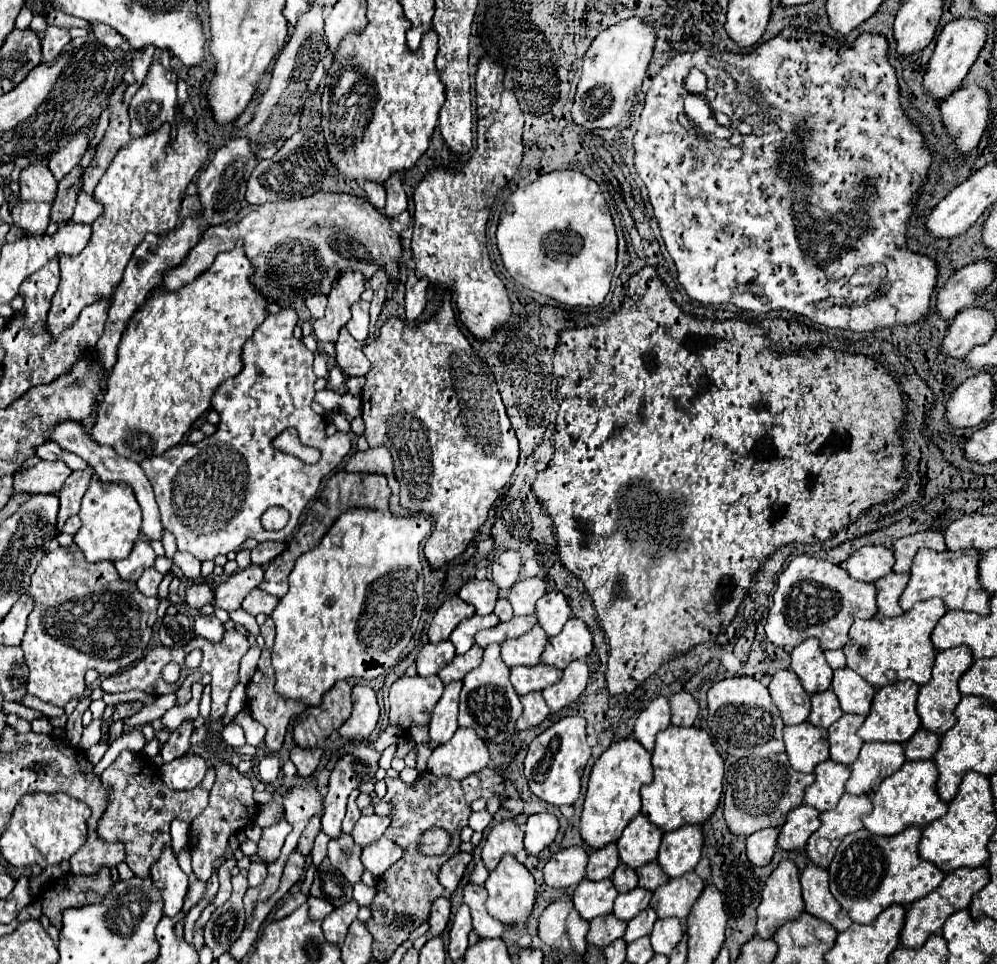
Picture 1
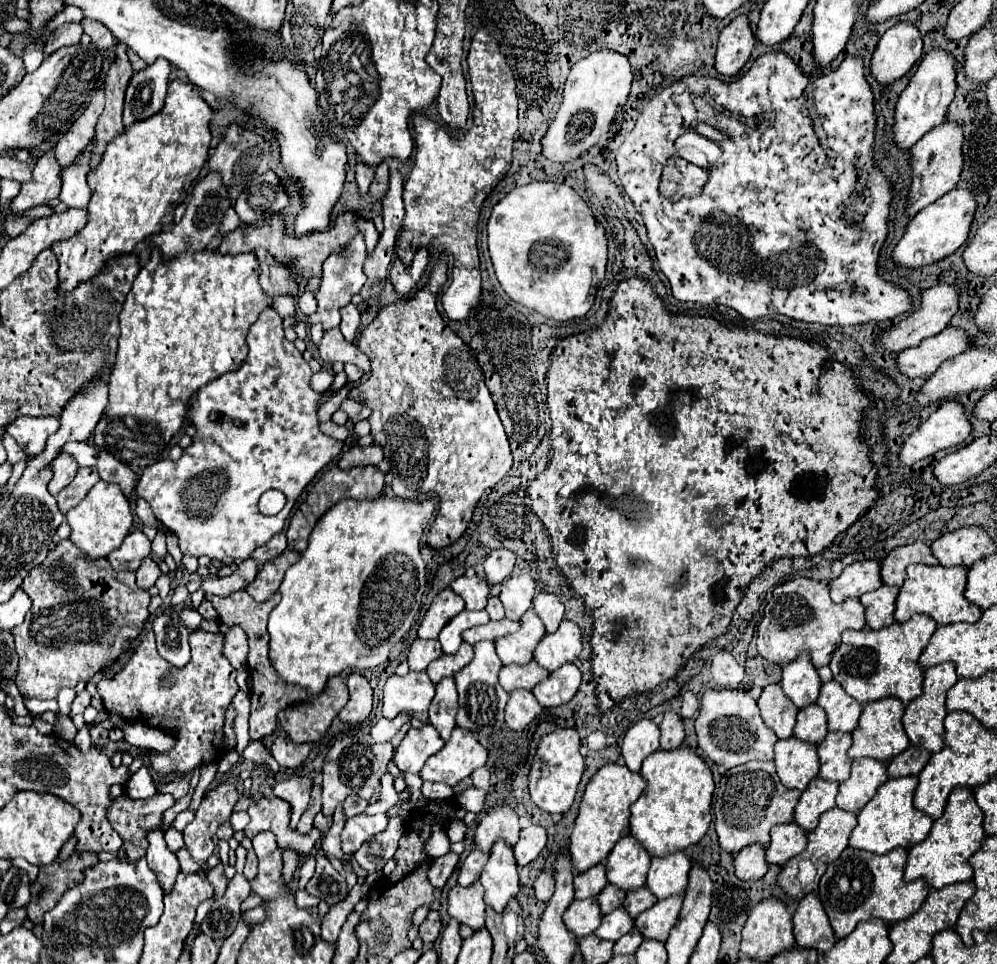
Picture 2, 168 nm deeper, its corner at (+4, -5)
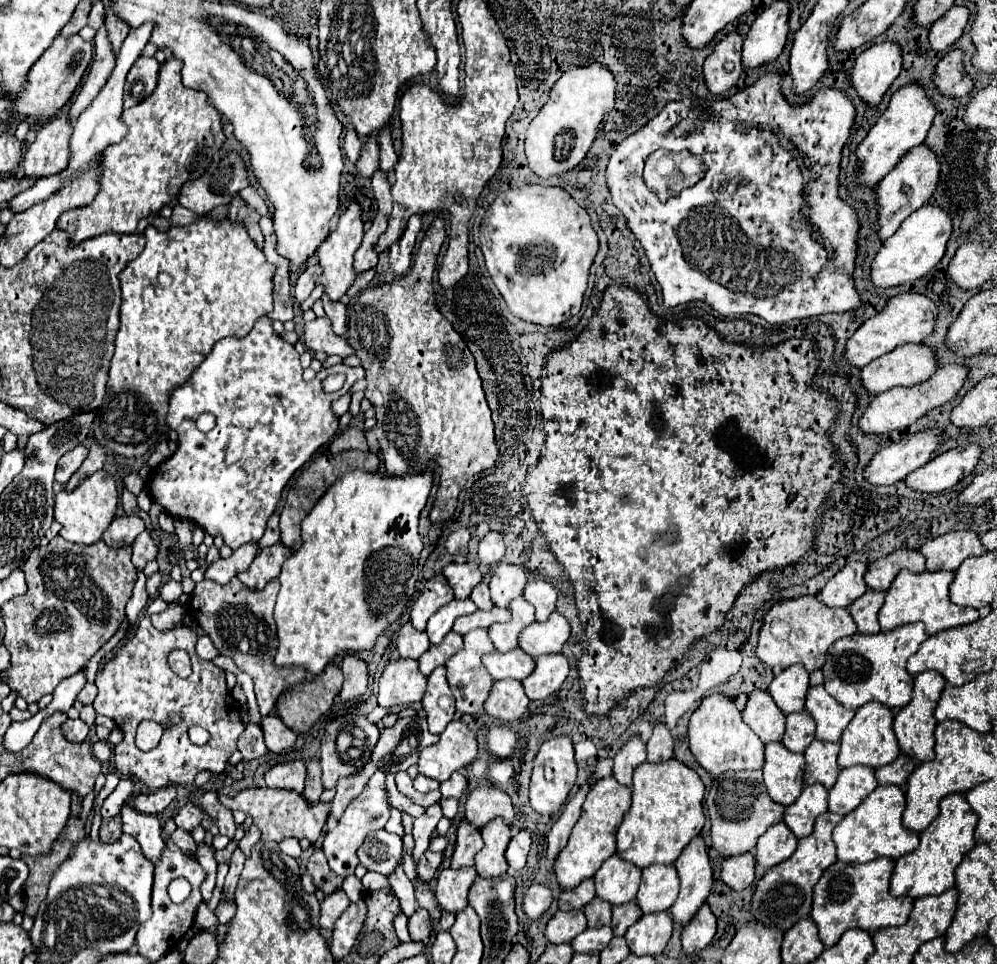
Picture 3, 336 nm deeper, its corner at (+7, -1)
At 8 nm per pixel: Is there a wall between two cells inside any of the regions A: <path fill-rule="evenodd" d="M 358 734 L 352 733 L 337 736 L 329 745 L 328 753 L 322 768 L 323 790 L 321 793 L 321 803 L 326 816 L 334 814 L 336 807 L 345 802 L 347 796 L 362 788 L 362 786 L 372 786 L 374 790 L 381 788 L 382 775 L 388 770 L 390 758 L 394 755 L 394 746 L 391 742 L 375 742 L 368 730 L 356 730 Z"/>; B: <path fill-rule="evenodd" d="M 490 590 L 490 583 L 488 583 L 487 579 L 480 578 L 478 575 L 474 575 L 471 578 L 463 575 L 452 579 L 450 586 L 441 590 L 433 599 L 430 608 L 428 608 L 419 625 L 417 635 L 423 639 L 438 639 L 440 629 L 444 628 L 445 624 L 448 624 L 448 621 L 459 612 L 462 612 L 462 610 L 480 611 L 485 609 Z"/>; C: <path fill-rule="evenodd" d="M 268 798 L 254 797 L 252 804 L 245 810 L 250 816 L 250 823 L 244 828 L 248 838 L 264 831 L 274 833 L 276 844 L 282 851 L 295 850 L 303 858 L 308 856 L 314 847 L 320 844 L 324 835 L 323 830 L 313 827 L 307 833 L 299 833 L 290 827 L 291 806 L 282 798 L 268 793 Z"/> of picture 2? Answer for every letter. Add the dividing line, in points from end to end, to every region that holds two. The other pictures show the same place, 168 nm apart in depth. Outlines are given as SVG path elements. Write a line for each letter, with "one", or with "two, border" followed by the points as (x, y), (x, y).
A: one
B: two, border (448, 587), (461, 598), (465, 608)
C: one

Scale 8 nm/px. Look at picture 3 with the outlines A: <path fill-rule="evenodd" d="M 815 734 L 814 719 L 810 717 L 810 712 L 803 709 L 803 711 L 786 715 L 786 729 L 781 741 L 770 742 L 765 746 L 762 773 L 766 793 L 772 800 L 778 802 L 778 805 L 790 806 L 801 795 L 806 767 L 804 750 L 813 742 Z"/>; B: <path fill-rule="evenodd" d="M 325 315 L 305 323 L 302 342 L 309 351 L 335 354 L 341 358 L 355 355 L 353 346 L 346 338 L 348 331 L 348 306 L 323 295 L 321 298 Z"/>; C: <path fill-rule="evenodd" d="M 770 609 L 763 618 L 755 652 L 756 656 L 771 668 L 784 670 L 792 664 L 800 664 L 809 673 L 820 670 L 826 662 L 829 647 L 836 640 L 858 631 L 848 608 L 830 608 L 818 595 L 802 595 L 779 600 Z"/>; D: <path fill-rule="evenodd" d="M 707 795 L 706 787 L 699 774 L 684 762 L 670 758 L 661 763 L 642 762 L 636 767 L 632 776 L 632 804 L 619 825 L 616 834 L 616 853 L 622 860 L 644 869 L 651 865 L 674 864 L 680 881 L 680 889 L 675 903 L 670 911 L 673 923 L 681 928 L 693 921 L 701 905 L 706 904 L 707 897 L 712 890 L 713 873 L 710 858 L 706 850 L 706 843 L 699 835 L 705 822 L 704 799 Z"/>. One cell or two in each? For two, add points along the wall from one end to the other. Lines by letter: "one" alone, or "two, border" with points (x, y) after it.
A: two, border (781, 741), (793, 752), (803, 753)
B: two, border (325, 316), (331, 323), (332, 331), (344, 336)
C: one
D: two, border (698, 835), (680, 852), (674, 863)

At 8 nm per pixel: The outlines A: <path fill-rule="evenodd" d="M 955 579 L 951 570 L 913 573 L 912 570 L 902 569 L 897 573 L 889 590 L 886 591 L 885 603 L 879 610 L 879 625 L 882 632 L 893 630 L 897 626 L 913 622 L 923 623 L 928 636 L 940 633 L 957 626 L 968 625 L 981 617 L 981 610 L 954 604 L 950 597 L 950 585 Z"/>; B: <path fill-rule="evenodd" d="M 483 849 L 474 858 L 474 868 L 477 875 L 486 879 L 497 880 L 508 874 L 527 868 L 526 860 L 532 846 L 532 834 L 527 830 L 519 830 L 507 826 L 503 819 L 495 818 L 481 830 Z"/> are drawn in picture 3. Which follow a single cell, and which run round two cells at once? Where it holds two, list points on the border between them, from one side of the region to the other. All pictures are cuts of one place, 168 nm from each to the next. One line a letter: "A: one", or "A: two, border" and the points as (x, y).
A: one
B: two, border (513, 829), (504, 851), (509, 873)

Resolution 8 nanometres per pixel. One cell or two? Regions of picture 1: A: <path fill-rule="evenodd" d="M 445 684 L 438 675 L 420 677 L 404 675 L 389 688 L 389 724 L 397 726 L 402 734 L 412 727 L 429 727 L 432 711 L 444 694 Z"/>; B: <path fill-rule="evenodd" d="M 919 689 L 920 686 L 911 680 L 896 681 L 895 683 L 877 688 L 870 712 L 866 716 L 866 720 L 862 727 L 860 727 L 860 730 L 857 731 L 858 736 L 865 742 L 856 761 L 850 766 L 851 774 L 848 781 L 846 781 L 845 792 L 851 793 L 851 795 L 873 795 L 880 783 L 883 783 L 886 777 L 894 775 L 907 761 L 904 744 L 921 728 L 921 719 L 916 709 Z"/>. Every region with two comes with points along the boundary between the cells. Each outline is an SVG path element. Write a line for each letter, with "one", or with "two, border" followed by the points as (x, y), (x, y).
A: one
B: two, border (865, 742), (887, 741), (899, 742), (903, 745)

